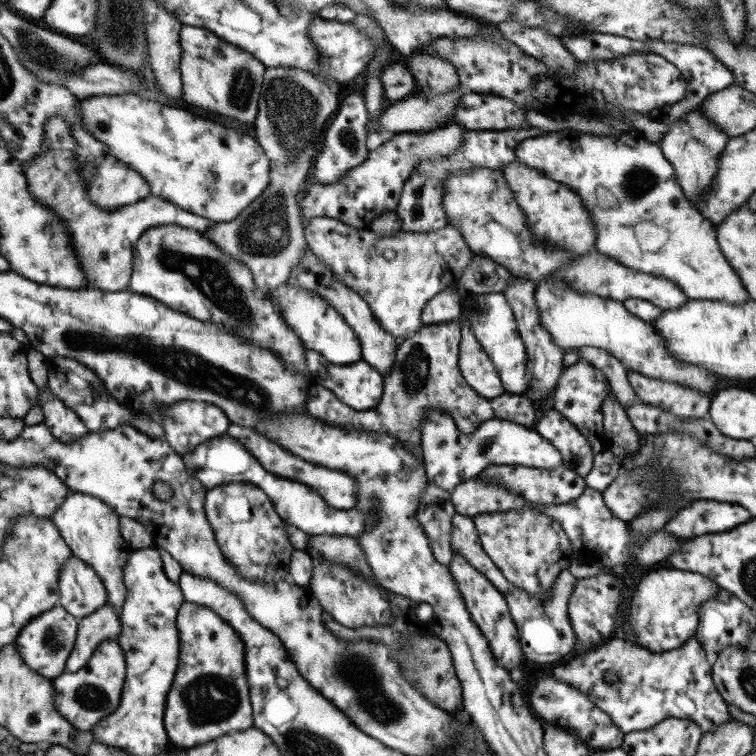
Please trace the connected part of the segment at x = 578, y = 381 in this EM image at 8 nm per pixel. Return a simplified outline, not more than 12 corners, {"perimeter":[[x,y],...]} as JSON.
{"perimeter":[[585,361],[562,370],[551,408],[593,454],[605,446],[608,382]]}

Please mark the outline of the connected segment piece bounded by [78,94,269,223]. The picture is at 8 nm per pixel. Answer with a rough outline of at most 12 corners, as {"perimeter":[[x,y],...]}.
{"perimeter":[[81,97],[149,194],[229,222],[269,184],[259,143],[189,110]]}

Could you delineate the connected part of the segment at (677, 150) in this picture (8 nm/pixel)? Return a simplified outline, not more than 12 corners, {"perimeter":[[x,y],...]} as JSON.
{"perimeter":[[696,107],[658,142],[693,208],[728,136]]}

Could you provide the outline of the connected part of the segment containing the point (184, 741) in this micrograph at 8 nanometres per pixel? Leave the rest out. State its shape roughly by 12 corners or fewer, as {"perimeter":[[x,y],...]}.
{"perimeter":[[181,603],[162,718],[188,749],[252,726],[238,634]]}

